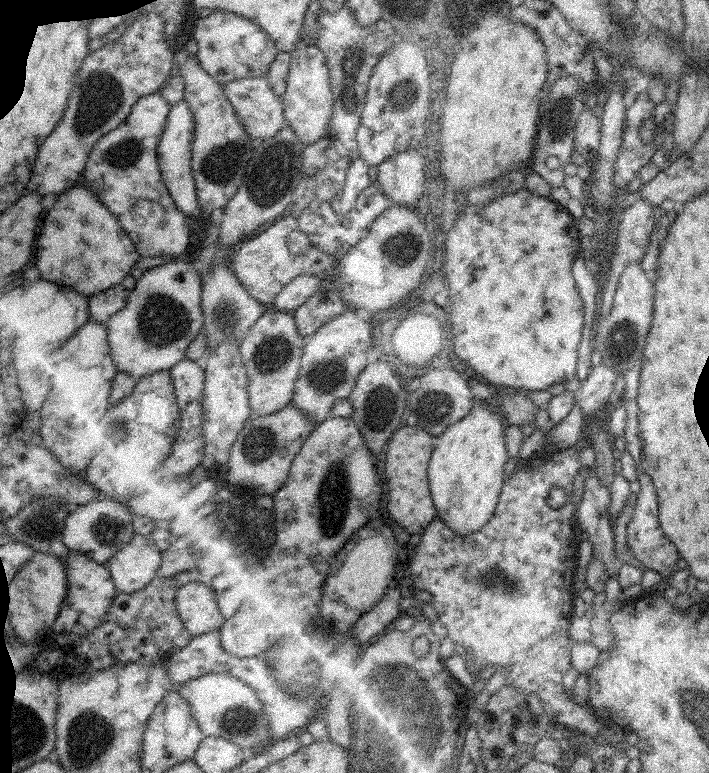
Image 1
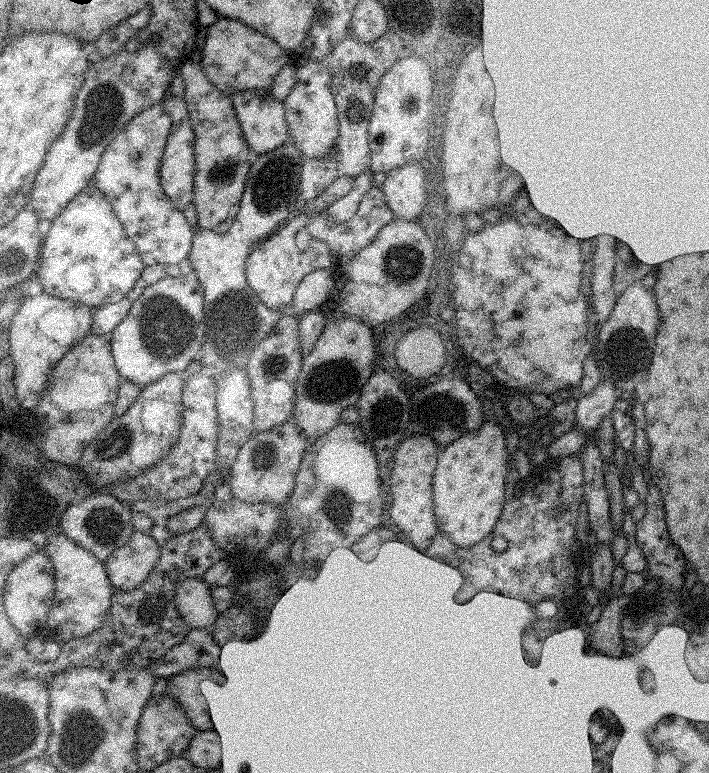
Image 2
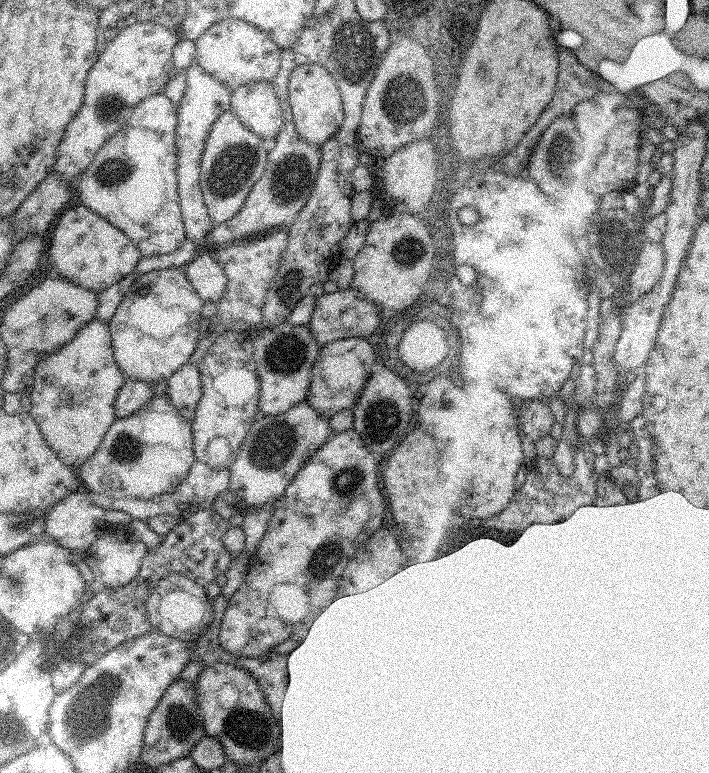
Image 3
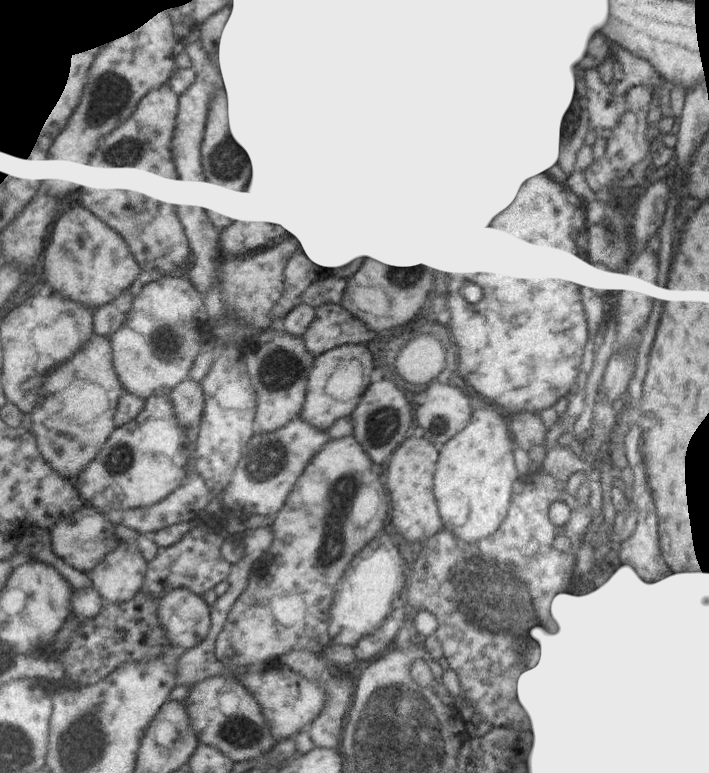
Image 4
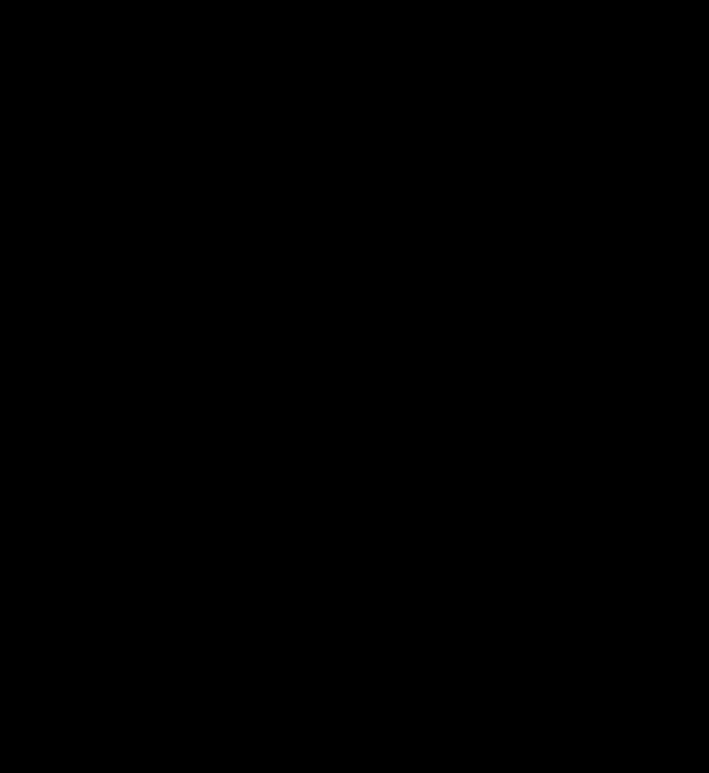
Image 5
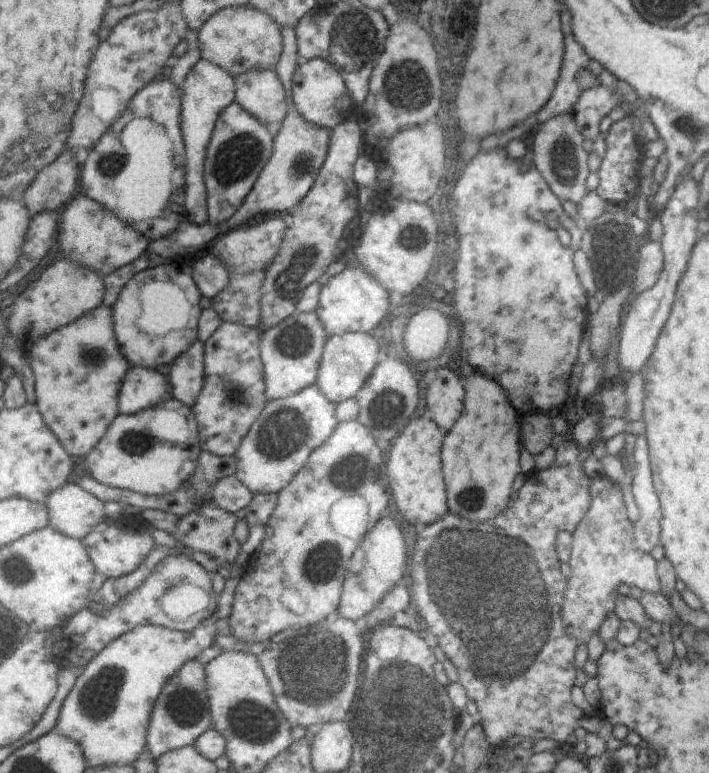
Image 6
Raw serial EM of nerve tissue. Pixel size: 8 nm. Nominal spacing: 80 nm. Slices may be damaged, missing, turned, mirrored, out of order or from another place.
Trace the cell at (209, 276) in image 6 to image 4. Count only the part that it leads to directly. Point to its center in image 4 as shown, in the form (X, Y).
(194, 107)

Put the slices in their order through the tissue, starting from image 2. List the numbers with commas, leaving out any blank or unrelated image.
2, 1, 4, 3, 6

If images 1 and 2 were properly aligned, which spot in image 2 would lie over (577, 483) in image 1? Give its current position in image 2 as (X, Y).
(583, 490)

